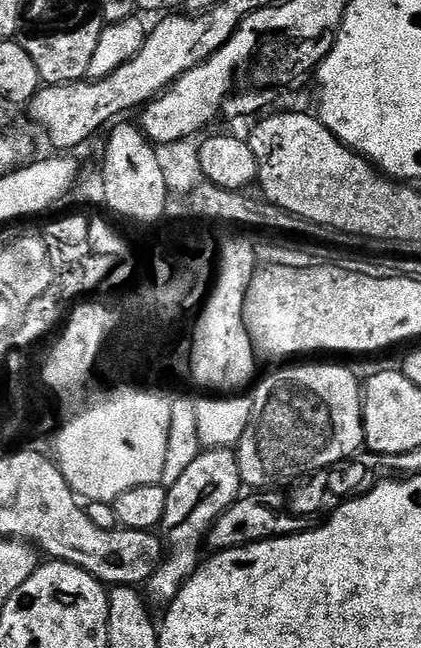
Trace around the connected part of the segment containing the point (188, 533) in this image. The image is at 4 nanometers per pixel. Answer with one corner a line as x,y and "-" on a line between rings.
232,448
201,451
178,482
168,488
166,511
160,527
167,552
163,563
146,585
146,594
151,603
168,604
177,596
178,590
202,562
200,546
203,547
211,524
240,498
243,488
238,456

